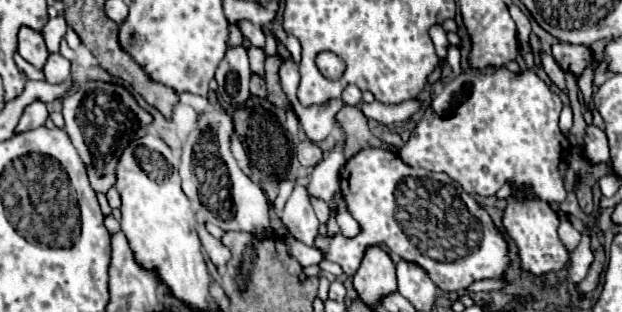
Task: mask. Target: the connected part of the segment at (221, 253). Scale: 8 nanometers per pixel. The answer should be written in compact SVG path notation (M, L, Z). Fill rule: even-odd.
M202 223L198 225L198 235L200 235L200 241L202 241L204 251L208 253L208 257L212 259L212 263L214 263L216 267L222 267L222 265L226 265L226 263L230 261L230 257L232 257L232 255L230 255L230 249L228 249L220 239L212 237Z

